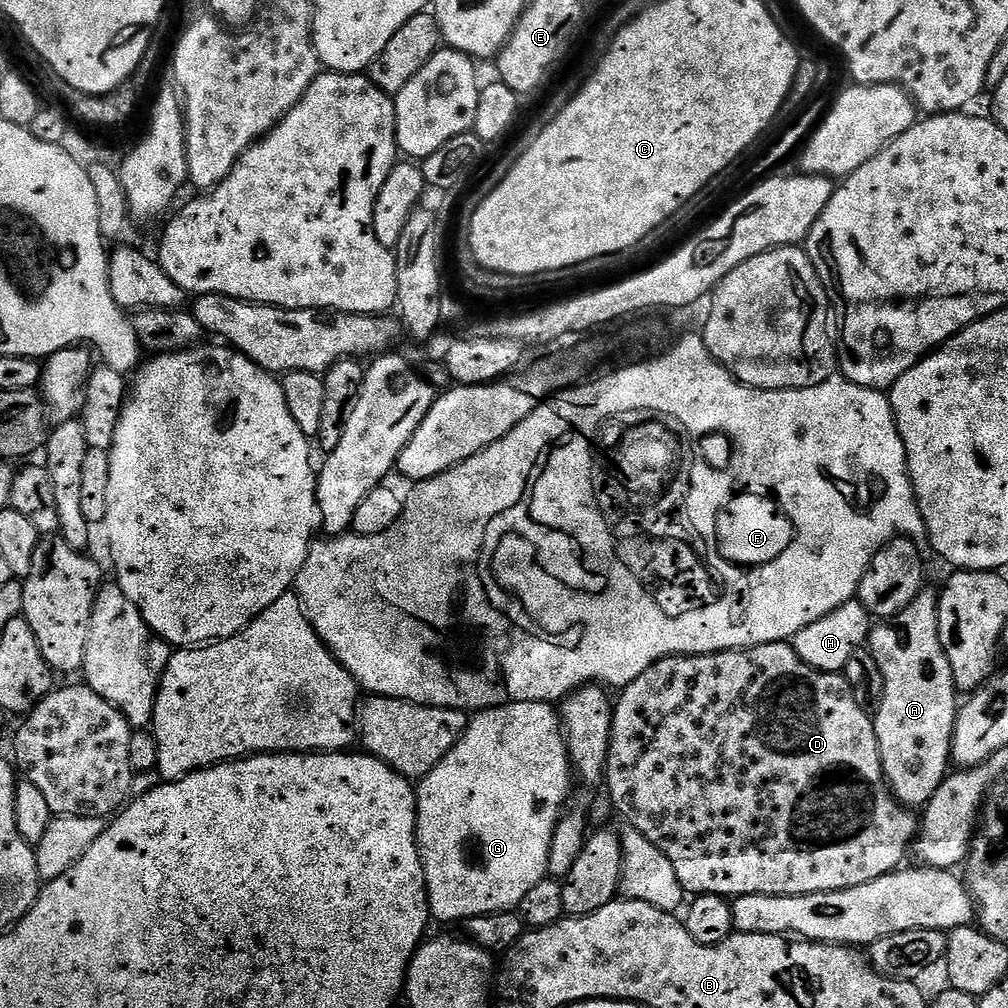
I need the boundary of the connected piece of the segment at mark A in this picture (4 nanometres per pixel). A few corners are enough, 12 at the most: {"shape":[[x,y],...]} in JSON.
{"shape":[[925,590],[870,633],[882,770],[923,809],[950,772],[958,689]]}

